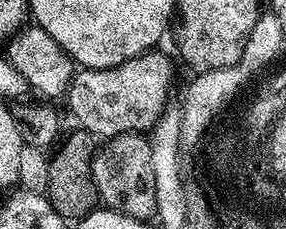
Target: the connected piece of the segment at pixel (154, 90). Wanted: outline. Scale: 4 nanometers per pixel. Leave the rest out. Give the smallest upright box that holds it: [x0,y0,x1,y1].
[67,49,173,140]

